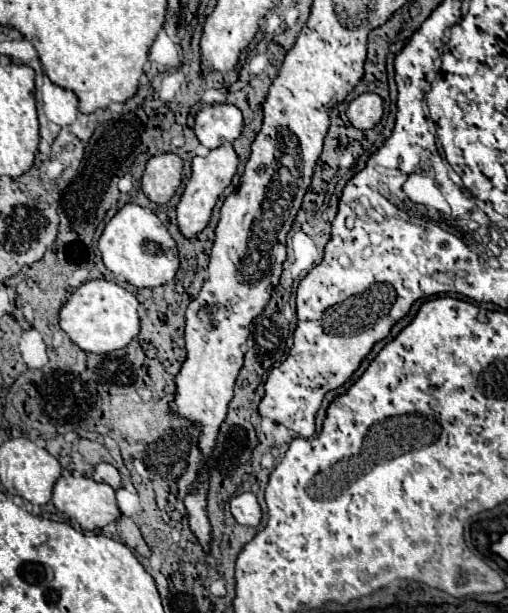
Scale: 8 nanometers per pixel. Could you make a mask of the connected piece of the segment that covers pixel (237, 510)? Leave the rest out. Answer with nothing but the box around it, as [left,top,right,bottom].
[230,493,262,527]

